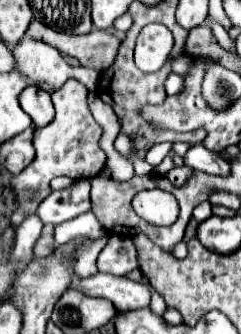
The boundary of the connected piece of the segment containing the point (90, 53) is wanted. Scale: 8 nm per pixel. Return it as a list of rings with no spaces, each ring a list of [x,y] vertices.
[[[35,19],[31,21],[25,35],[53,45],[61,53],[79,59],[79,63],[83,67],[95,69],[97,73],[105,71],[115,61],[115,55],[117,55],[119,43],[121,43],[115,35],[111,35],[107,31],[93,29],[87,35],[67,35],[67,33],[53,31]]]

